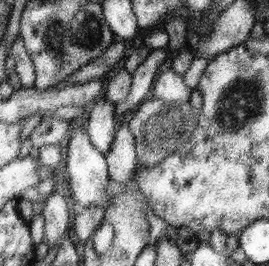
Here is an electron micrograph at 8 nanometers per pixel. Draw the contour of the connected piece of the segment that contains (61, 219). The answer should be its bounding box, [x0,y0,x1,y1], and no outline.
[42,190,69,247]

